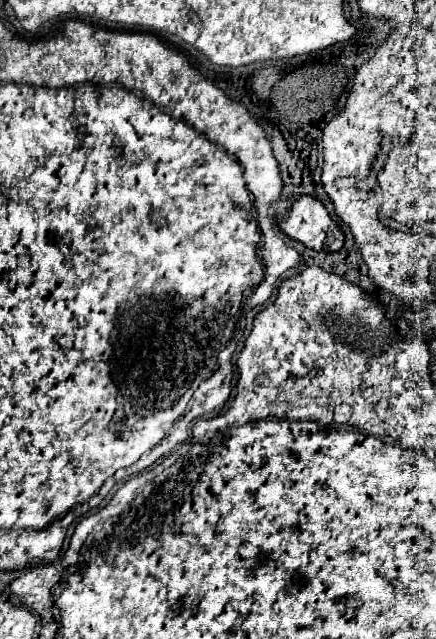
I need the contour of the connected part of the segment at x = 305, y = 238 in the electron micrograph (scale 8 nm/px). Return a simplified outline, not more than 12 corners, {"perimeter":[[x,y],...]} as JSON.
{"perimeter":[[312,196],[294,202],[282,230],[318,252],[338,252],[344,234]]}

